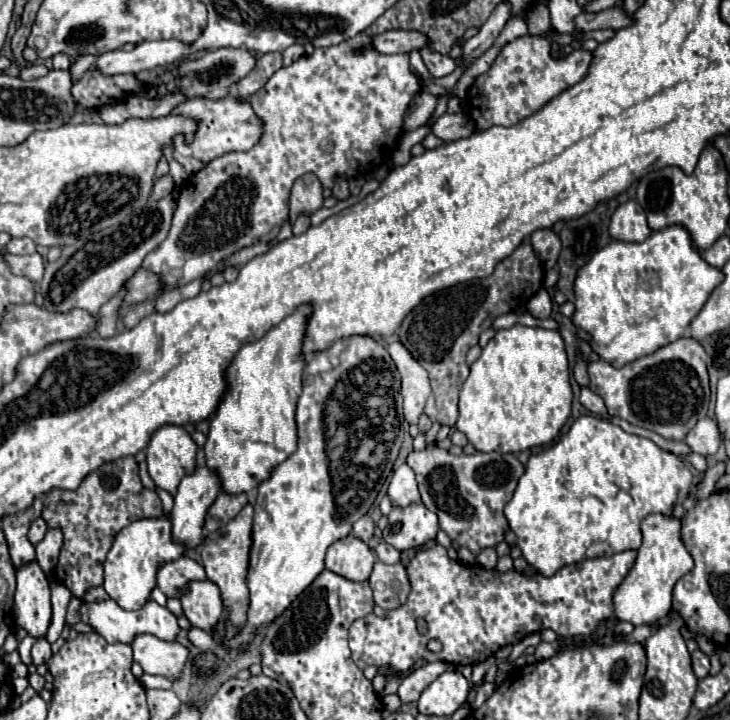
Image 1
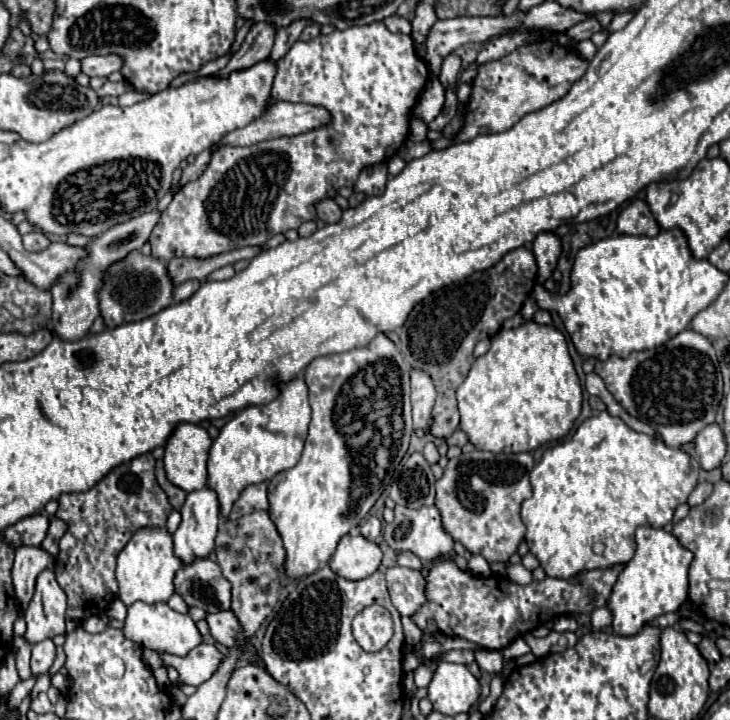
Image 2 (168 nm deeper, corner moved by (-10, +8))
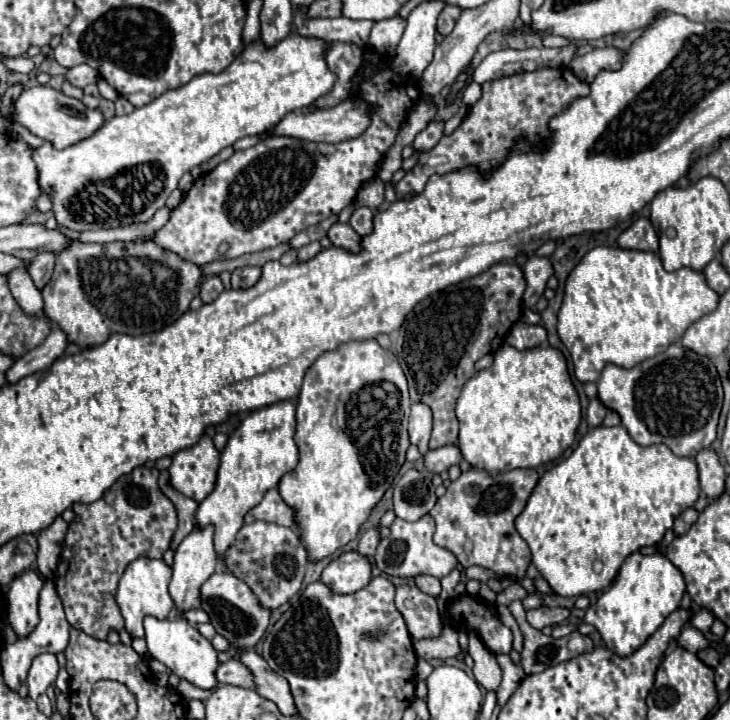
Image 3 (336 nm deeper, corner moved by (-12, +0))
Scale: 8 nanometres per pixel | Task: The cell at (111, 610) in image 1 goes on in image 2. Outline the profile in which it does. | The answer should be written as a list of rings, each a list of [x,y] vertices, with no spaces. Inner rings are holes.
[[[136,602],[128,608],[128,616],[124,620],[124,634],[130,636],[130,640],[142,644],[144,648],[150,648],[154,652],[166,652],[174,656],[186,656],[192,648],[202,644],[202,634],[196,628],[194,620],[188,614],[180,614],[172,610],[168,604],[146,604]]]

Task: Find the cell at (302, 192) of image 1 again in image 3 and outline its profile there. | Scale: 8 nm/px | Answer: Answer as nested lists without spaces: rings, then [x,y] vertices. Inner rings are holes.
[[[342,222],[332,224],[332,228],[328,230],[328,238],[334,246],[340,246],[340,248],[346,248],[352,252],[356,252],[360,248],[360,236],[352,230],[350,224],[342,224]]]

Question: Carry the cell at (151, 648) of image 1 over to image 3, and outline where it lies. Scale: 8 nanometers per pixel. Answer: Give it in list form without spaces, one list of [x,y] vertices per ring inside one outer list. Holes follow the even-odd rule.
[[[234,658],[218,664],[216,680],[220,684],[234,684],[234,686],[242,686],[242,688],[254,688],[250,670],[244,664],[240,664],[238,660],[234,660]]]

